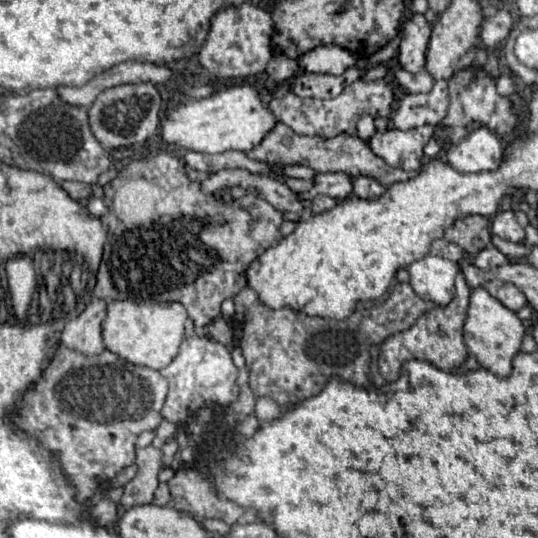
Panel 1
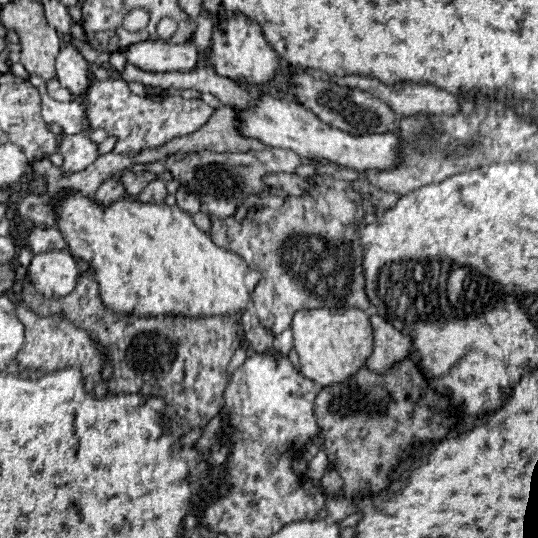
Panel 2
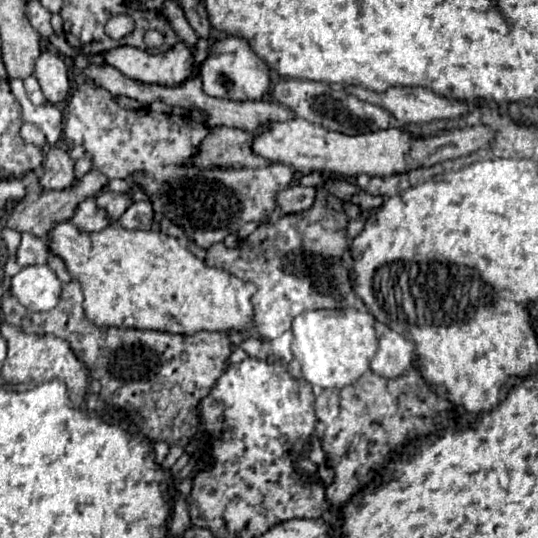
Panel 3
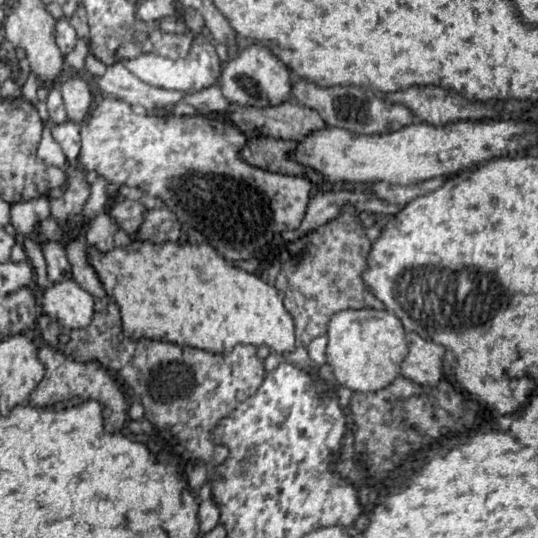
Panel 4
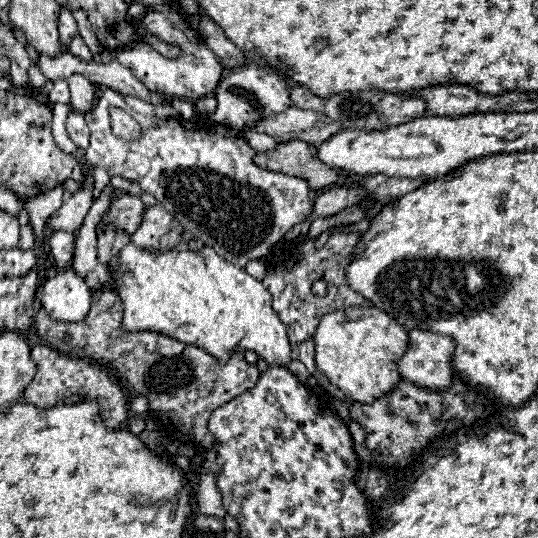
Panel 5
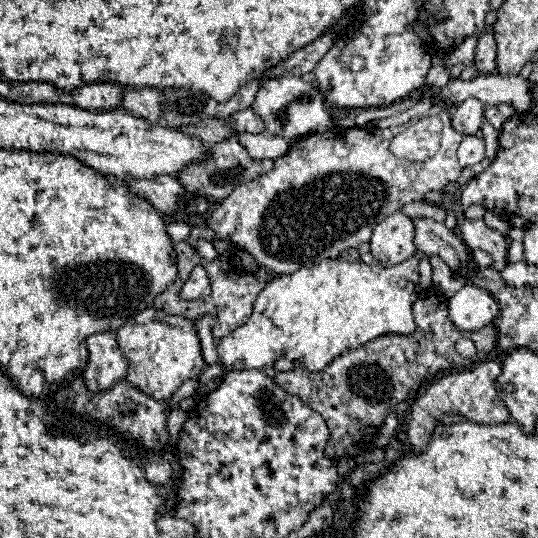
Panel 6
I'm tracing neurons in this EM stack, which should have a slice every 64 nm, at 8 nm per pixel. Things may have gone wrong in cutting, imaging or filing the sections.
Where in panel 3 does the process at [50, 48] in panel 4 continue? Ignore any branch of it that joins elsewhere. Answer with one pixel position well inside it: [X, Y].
[20, 44]

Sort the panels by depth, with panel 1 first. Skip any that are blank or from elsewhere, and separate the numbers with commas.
1, 2, 3, 4, 5, 6

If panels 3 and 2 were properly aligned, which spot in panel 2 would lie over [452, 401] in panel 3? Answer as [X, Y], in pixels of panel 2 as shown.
[451, 397]

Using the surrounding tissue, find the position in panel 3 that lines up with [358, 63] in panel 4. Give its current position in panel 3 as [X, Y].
[335, 61]

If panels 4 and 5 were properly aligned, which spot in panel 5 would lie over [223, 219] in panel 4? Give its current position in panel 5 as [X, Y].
[226, 222]

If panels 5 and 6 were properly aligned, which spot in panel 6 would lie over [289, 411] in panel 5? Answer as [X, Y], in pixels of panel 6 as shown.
[238, 411]

